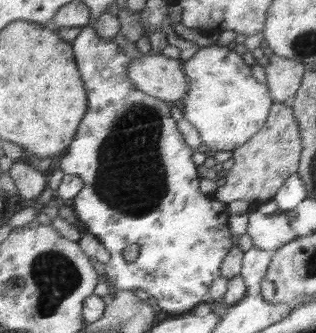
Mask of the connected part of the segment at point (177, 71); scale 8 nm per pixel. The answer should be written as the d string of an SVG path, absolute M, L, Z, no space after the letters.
M145 47L143 55L134 59L130 77L137 88L167 102L184 100L190 94L190 78L181 59L167 58L162 53L151 54Z

